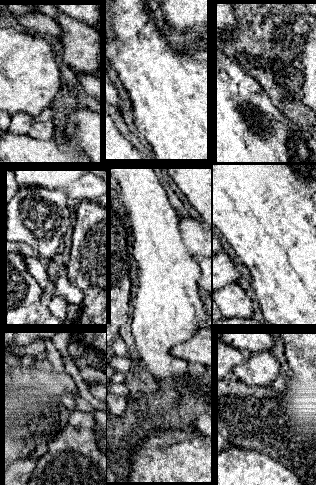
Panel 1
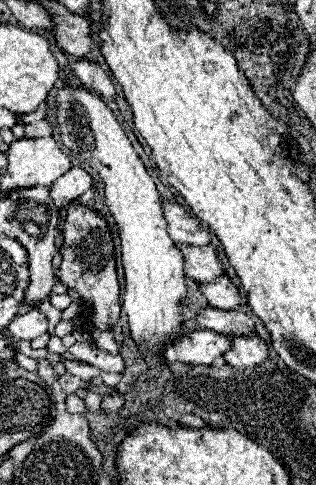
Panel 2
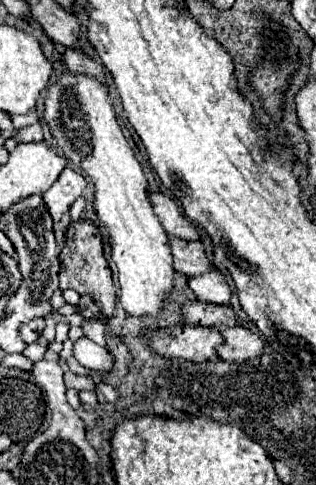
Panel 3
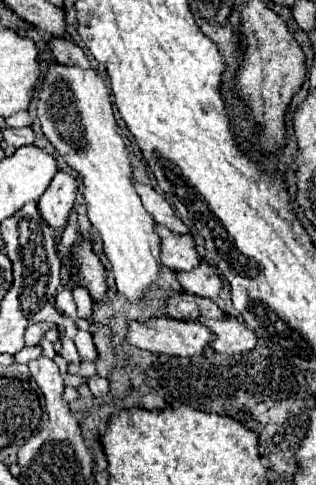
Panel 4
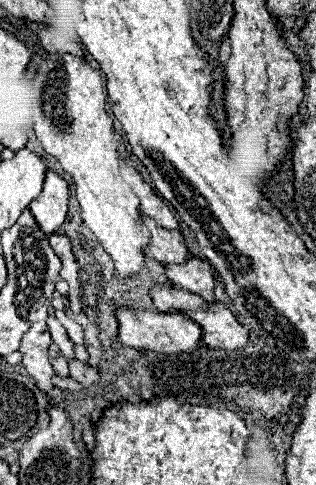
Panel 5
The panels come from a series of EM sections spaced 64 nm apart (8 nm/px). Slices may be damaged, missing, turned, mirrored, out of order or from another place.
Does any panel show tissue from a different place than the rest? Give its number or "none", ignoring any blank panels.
none

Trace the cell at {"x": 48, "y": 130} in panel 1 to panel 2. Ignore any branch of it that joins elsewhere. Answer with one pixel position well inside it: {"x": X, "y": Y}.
{"x": 43, "y": 128}

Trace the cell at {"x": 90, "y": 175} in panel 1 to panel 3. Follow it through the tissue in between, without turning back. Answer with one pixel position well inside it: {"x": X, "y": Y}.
{"x": 61, "y": 196}

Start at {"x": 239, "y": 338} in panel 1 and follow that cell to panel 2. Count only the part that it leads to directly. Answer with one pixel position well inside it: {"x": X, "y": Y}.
{"x": 226, "y": 323}

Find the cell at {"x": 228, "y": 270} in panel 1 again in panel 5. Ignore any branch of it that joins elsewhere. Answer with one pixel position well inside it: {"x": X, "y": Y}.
{"x": 169, "y": 247}

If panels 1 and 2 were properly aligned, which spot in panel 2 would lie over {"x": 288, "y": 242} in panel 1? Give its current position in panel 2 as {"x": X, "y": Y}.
{"x": 286, "y": 239}

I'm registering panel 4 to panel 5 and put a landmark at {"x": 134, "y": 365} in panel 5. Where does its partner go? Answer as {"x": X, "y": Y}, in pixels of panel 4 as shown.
{"x": 134, "y": 365}

